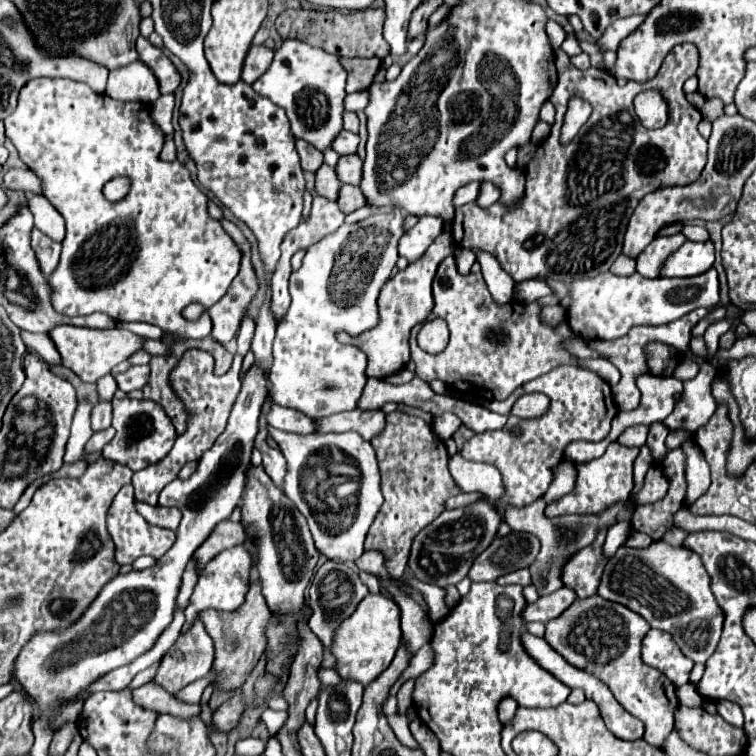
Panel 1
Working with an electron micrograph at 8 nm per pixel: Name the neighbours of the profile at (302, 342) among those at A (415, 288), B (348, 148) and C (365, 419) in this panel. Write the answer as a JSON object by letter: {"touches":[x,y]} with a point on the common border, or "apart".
{"A":{"touches":[378,308]},"B":"apart","C":{"touches":[336,412]}}

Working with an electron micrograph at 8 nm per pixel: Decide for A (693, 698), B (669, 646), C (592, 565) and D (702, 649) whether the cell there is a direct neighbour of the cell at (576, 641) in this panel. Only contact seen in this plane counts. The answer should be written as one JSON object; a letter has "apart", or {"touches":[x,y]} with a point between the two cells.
{"A":{"touches":[676,697]},"B":{"touches":[652,666]},"C":{"touches":[587,597]},"D":{"touches":[627,608]}}

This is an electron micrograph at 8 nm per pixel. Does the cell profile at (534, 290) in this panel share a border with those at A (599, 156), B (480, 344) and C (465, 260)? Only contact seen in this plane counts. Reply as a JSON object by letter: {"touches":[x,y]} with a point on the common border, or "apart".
{"A":{"touches":[531,278]},"B":{"touches":[525,303]},"C":"apart"}

